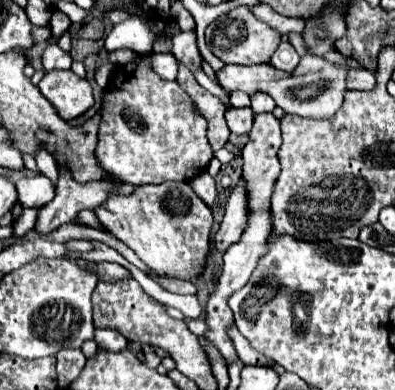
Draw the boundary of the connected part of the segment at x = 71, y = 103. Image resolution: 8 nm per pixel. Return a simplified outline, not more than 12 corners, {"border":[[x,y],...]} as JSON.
{"border":[[45,73],[39,89],[65,121],[93,105],[89,81]]}

